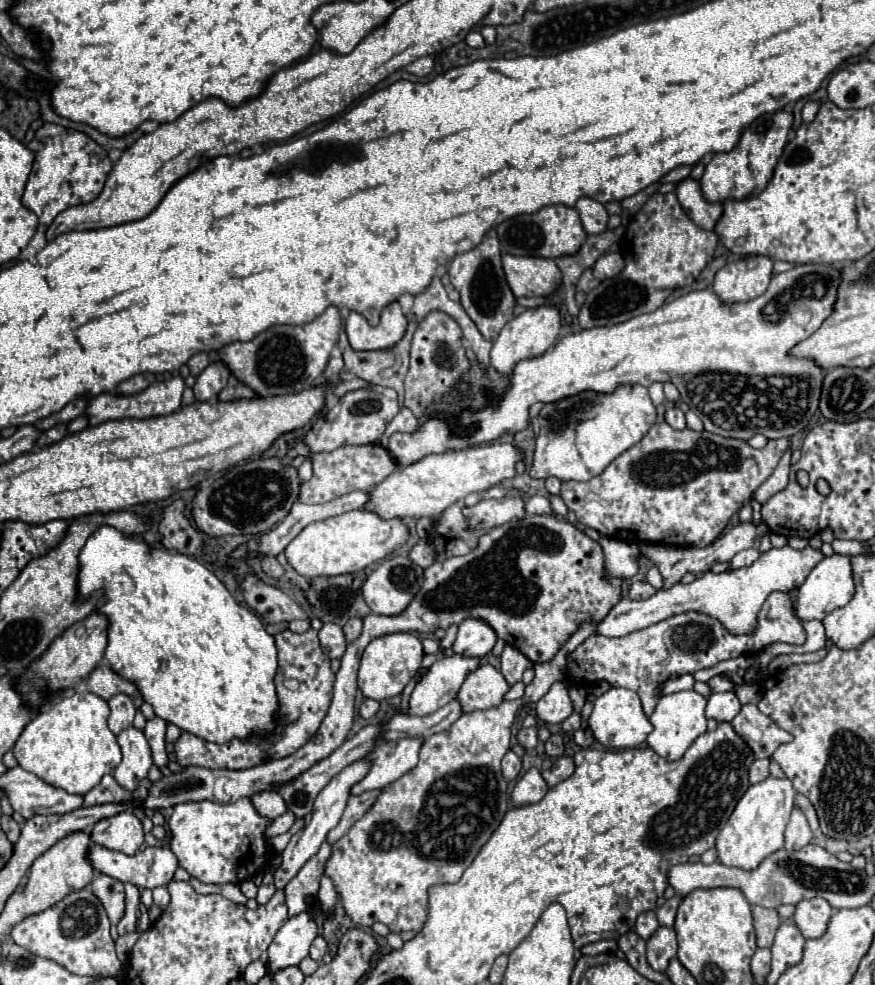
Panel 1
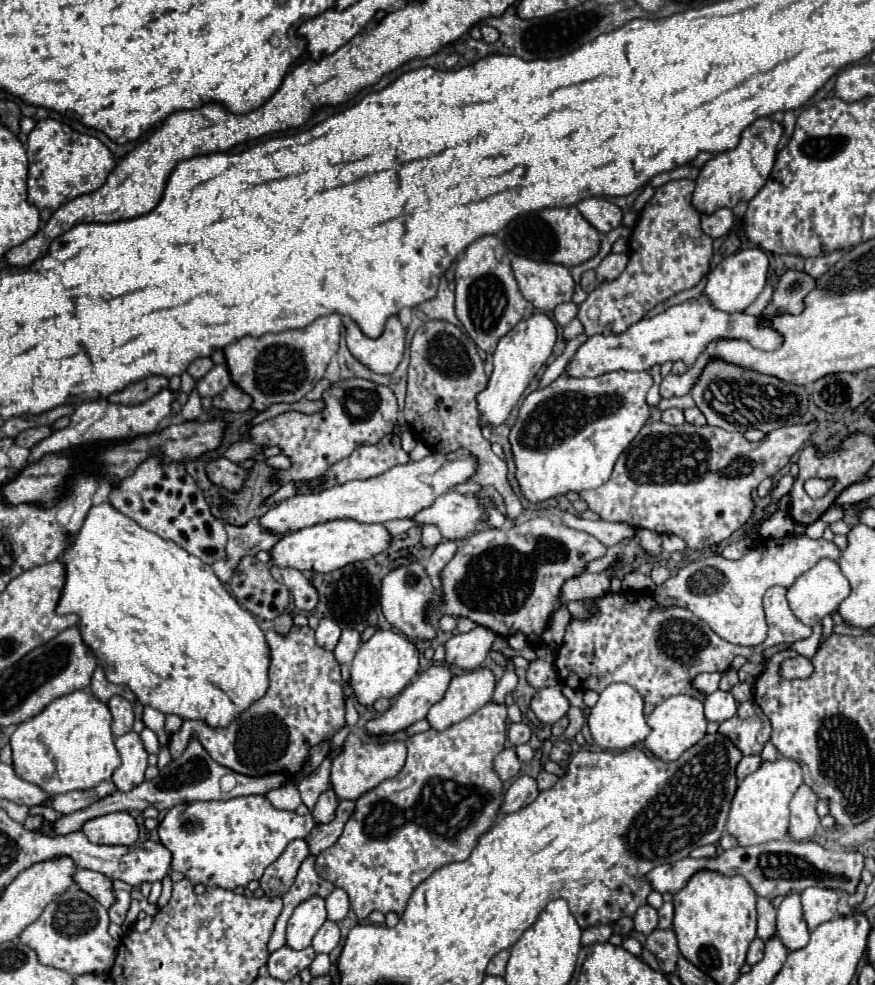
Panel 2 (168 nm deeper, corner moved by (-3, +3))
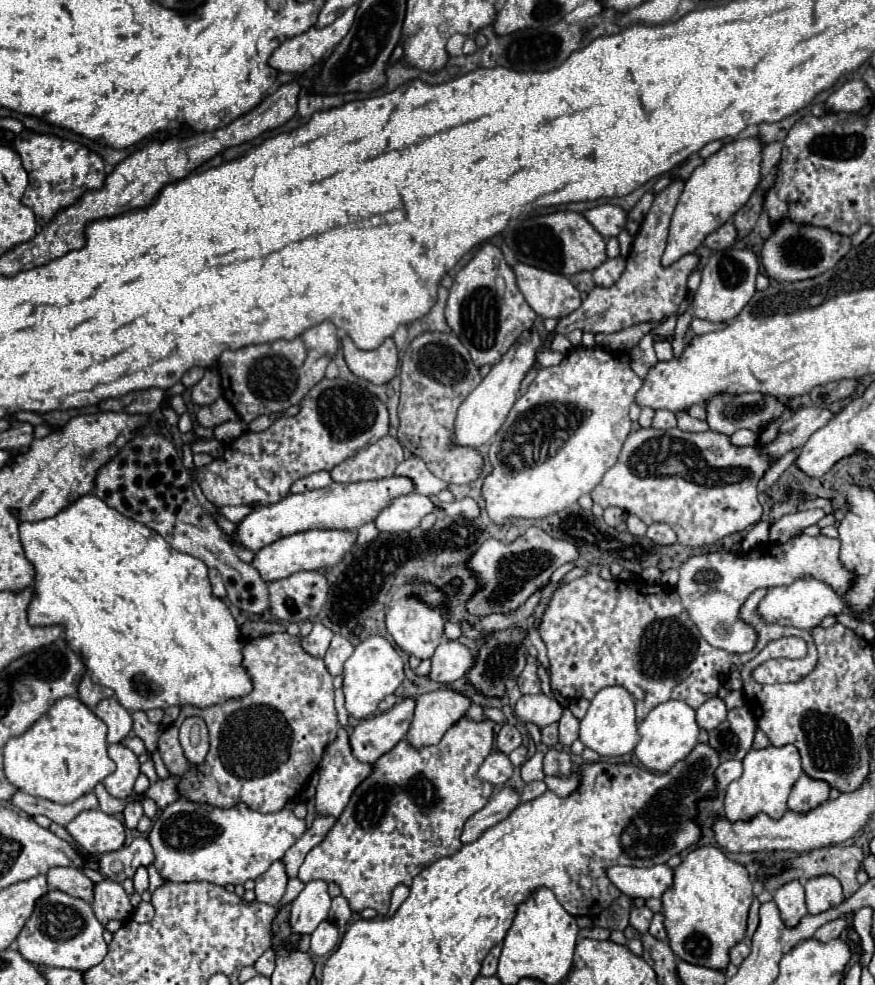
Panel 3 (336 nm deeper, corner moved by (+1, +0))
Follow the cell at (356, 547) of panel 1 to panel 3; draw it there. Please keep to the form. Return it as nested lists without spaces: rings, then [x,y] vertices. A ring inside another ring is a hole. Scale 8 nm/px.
[[[305,530],[279,538],[277,542],[261,548],[253,560],[253,566],[259,570],[265,582],[273,582],[287,578],[299,570],[331,568],[339,564],[347,554],[351,554],[355,546],[357,546],[357,532],[351,530]]]

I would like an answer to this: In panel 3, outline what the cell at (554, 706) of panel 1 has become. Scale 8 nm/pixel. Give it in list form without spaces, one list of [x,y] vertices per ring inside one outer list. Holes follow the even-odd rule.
[[[541,692],[535,696],[521,696],[515,704],[515,714],[525,722],[533,722],[539,728],[545,728],[561,718],[563,708],[557,700]]]

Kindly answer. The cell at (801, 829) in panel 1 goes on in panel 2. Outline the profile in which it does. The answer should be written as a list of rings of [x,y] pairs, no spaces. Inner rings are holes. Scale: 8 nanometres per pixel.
[[[801,785],[797,793],[791,799],[791,825],[789,835],[793,841],[811,839],[815,829],[819,827],[819,817],[815,813],[819,797],[815,797],[815,791],[809,785]]]

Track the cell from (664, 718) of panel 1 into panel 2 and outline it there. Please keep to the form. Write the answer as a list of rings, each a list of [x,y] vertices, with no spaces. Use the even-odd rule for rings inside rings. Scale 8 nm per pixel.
[[[675,695],[653,709],[653,713],[647,717],[647,725],[651,727],[651,733],[645,739],[645,747],[661,761],[675,761],[705,737],[707,719],[703,715],[703,703],[699,699],[689,695]]]

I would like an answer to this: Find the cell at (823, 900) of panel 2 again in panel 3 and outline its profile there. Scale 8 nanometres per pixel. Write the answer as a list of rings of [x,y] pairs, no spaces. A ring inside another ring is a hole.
[[[833,876],[811,878],[805,884],[805,902],[809,914],[821,914],[831,908],[837,908],[843,902],[841,884]]]

